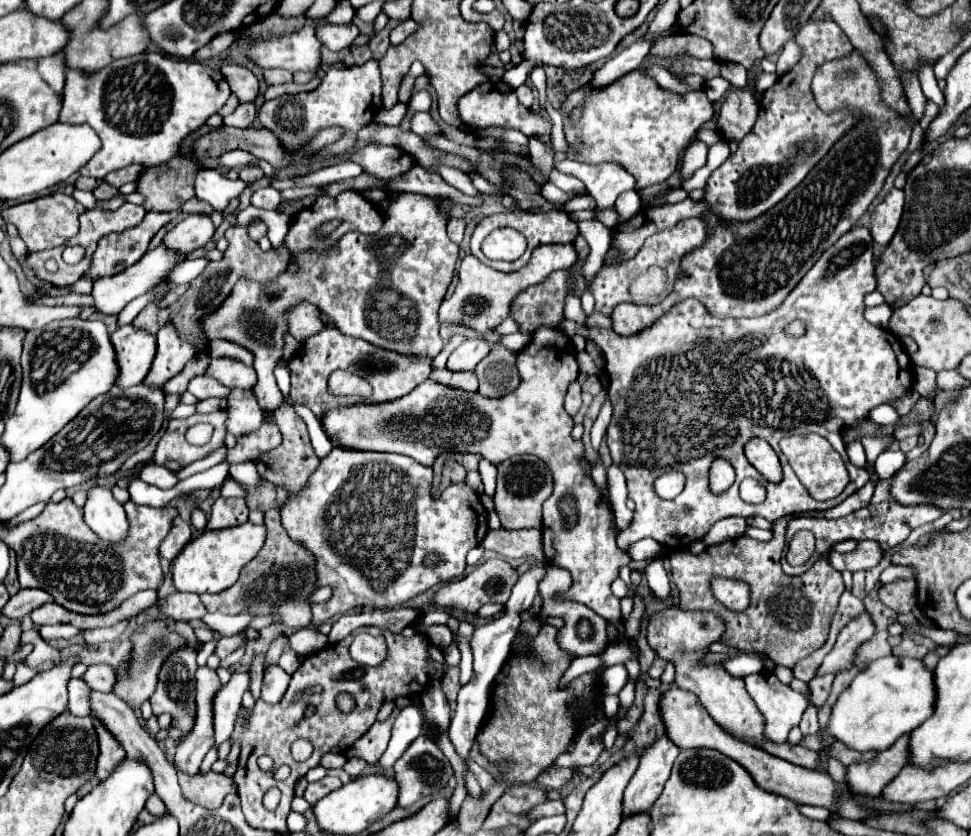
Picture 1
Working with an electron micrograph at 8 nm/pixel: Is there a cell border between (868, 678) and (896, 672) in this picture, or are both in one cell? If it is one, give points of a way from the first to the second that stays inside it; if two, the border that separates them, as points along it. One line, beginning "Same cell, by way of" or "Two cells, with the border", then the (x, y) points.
Same cell, by way of (882, 675)

